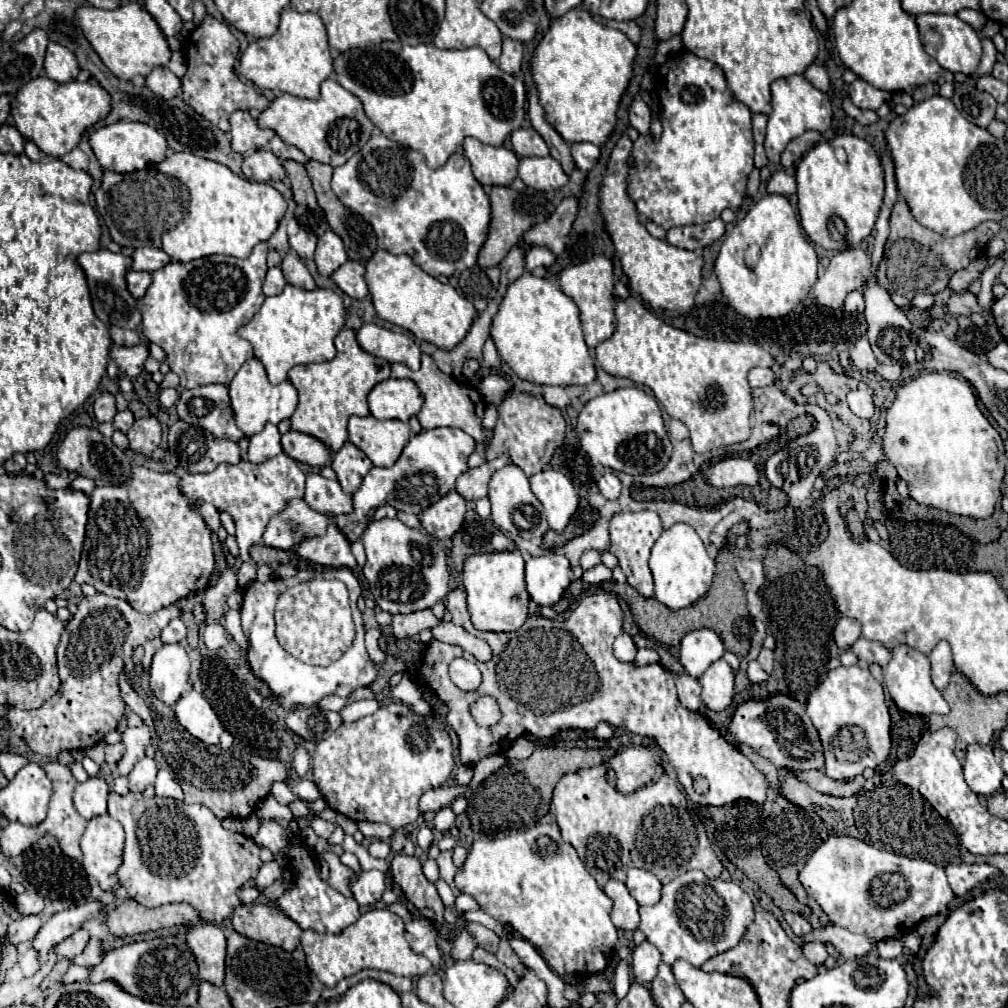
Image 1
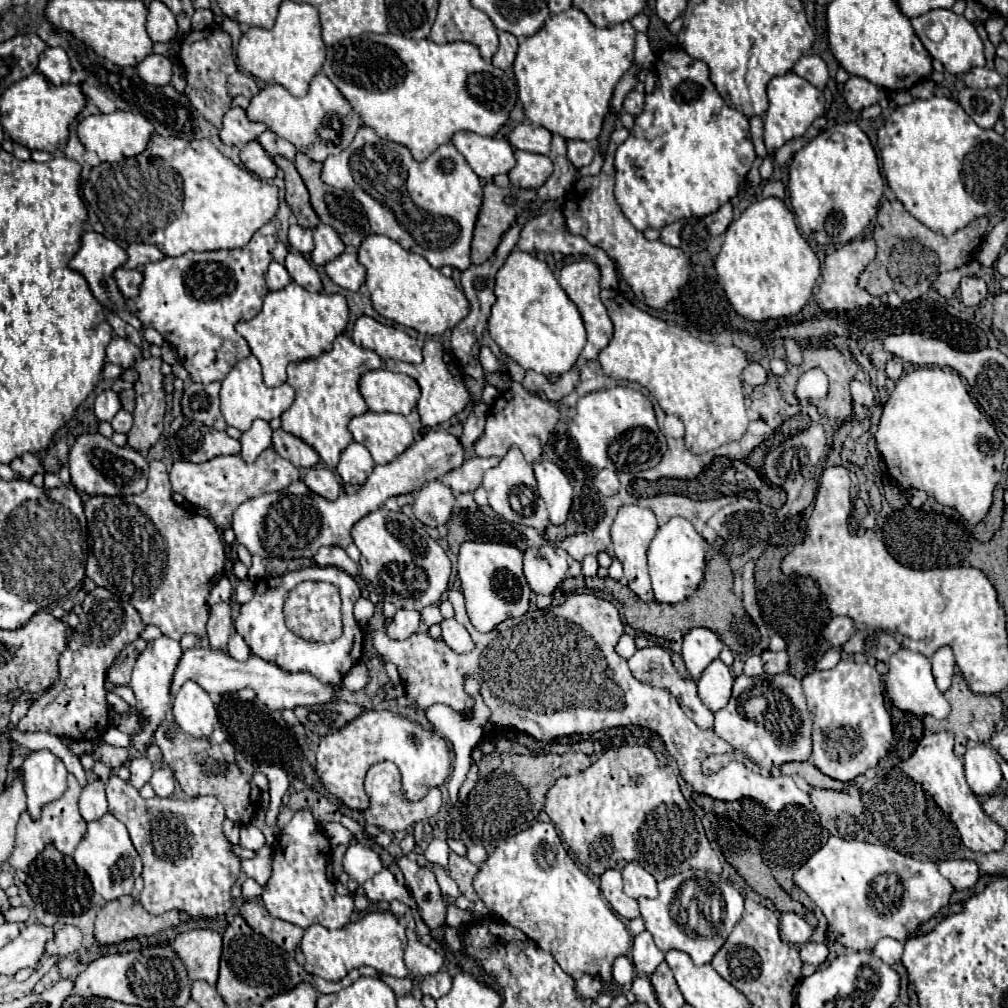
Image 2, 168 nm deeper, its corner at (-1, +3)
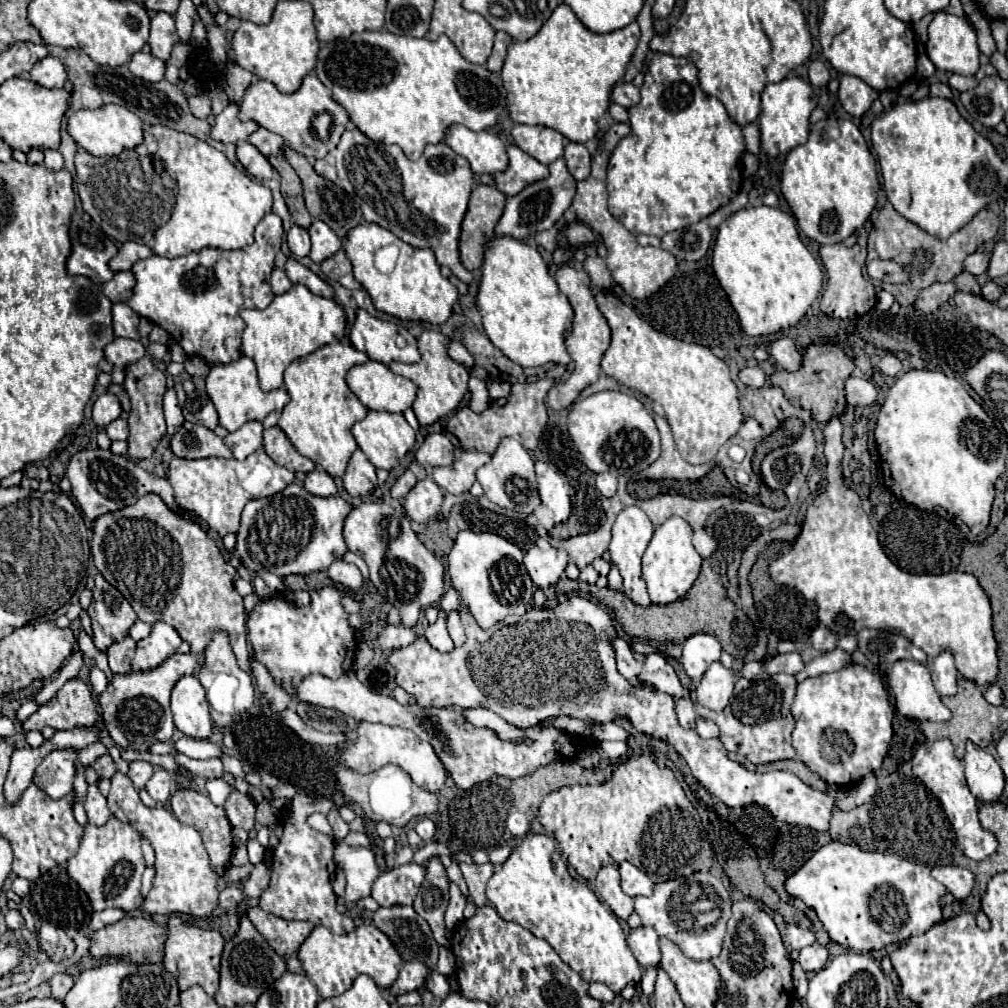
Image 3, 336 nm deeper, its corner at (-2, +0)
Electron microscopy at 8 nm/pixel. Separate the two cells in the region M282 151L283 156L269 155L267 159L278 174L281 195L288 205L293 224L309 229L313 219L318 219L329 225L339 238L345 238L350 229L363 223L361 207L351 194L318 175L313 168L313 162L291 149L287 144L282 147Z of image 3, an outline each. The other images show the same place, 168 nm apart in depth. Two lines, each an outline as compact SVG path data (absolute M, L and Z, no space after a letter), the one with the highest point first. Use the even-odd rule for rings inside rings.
M287 144L282 147L282 151L286 161L296 171L301 181L305 205L311 218L324 221L339 238L345 238L349 234L350 229L363 223L361 207L351 194L346 193L342 187L334 185L332 181L318 175L313 168L313 162L309 158L304 157L304 155L294 151L294 149L291 149Z
M269 155L267 158L274 167L281 183L281 195L288 205L293 224L309 229L313 221L305 205L301 181L284 156Z

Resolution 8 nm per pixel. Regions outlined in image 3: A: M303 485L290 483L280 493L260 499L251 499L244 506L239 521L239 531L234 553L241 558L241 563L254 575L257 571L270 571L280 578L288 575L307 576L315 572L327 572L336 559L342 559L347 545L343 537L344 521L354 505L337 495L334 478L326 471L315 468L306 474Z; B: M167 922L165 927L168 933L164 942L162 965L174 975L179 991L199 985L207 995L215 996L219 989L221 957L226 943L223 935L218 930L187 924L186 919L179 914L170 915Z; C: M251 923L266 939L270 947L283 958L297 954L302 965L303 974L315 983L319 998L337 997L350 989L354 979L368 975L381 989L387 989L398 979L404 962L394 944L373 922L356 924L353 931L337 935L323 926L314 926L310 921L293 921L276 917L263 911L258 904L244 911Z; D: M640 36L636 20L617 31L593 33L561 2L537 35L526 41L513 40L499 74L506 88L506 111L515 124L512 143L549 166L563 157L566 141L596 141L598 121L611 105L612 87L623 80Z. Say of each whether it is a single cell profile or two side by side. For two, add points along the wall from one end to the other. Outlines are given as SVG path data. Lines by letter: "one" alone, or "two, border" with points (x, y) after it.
A: two, border (301, 485), (309, 492), (318, 496), (332, 496), (336, 494)
B: one
C: two, border (315, 926), (301, 943), (296, 951), (297, 953)
D: two, border (515, 124), (525, 123), (549, 126), (557, 130), (566, 140)

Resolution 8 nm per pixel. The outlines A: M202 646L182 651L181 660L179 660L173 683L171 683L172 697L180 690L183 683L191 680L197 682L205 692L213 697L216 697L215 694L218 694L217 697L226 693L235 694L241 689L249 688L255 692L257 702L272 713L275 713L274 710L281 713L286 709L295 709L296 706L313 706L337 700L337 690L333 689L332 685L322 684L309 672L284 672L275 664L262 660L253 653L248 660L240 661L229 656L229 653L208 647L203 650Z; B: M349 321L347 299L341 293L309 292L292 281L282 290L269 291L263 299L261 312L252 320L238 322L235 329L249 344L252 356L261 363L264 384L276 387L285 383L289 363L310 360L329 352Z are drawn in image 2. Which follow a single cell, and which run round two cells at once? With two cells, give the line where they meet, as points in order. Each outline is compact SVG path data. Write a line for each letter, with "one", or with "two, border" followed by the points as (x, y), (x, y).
A: one
B: one

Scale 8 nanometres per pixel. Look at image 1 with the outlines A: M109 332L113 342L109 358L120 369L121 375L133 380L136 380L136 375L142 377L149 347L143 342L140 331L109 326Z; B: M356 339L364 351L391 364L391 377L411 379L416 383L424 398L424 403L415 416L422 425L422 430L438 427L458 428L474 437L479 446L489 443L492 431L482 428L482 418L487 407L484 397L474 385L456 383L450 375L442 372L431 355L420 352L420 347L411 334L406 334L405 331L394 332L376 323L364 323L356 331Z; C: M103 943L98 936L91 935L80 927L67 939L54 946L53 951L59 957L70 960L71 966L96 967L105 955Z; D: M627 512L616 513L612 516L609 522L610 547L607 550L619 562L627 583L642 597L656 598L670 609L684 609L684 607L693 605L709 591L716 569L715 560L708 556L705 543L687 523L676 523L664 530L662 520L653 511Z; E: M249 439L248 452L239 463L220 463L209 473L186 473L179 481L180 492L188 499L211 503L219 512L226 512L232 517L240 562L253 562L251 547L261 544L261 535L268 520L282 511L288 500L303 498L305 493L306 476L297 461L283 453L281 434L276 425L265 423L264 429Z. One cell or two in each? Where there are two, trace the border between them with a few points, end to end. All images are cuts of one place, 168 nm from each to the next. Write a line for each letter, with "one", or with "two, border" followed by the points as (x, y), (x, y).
A: two, border (142, 342), (130, 346), (113, 344)
B: two, border (421, 353), (420, 365), (415, 370), (411, 370), (400, 362), (390, 363)
C: two, border (92, 935), (84, 948), (70, 960)
D: two, border (664, 530), (653, 542), (648, 558), (648, 567), (654, 587), (654, 597)
E: two, border (282, 452), (262, 462), (254, 463), (244, 459)

